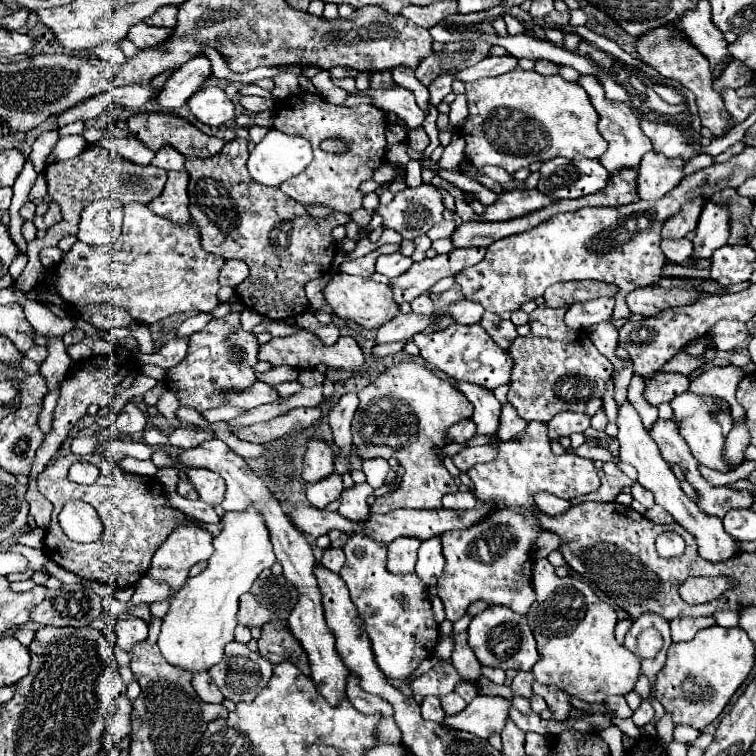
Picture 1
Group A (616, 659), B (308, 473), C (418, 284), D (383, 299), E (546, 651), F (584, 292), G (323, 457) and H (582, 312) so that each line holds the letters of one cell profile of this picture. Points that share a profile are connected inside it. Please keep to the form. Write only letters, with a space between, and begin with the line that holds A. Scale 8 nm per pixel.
A E
B G
C
D
F
H

